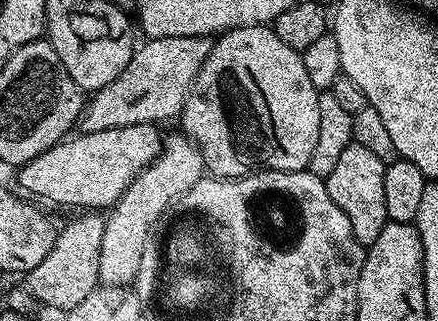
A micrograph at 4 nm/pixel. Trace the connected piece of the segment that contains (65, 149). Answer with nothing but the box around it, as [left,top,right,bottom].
[16,123,163,209]

